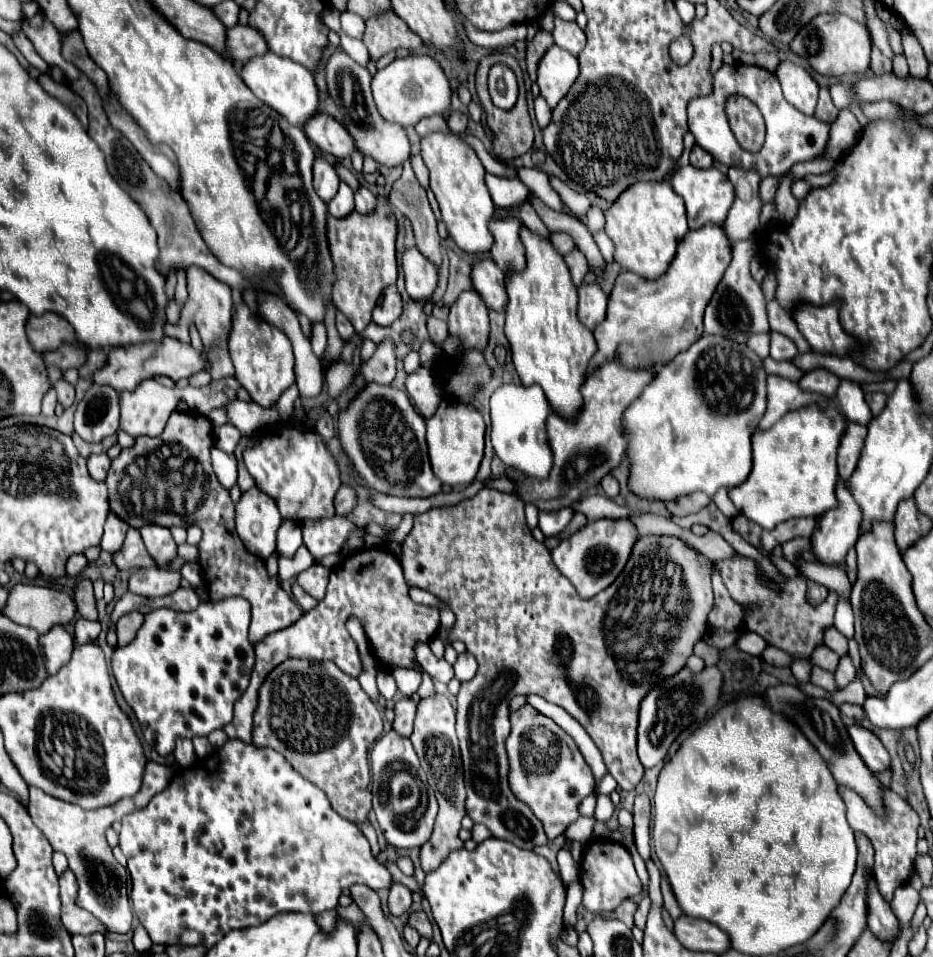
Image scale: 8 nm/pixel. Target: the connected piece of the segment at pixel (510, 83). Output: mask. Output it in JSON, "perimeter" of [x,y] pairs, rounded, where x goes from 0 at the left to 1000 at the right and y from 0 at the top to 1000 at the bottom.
{"perimeter":[[[533,66],[533,74],[524,74],[524,99],[531,112],[535,114],[548,114],[554,106],[554,85],[550,74],[539,68]]]}

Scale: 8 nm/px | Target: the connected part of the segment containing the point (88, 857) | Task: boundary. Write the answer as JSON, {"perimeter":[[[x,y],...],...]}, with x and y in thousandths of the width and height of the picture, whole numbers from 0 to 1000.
{"perimeter":[[[158,797],[153,820],[145,833],[130,835],[123,841],[108,843],[102,847],[91,847],[83,841],[63,837],[46,827],[31,822],[31,852],[35,860],[46,868],[50,879],[59,889],[68,889],[74,900],[74,908],[83,916],[83,948],[102,956],[115,971],[115,975],[138,975],[143,971],[143,954],[138,946],[138,910],[121,896],[119,885],[113,879],[113,868],[123,860],[130,858],[134,852],[143,850],[149,843],[155,843],[170,827],[175,827],[185,814],[185,806],[179,799]]]}

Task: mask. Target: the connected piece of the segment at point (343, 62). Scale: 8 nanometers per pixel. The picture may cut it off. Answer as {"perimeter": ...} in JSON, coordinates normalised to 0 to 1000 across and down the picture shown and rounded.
{"perimeter":[[[359,53],[348,68],[348,74],[350,74],[353,99],[368,120],[368,129],[380,147],[380,156],[387,162],[402,166],[404,175],[421,177],[421,175],[432,172],[441,164],[436,135],[423,129],[417,129],[406,120],[404,112],[400,110],[400,99],[398,99],[398,83],[400,83],[398,76],[385,66],[380,66],[370,53]]]}

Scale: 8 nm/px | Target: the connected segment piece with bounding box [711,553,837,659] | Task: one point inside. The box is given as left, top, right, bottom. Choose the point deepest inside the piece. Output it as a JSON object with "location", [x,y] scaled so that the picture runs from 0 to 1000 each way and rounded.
{"location":[839,646]}

